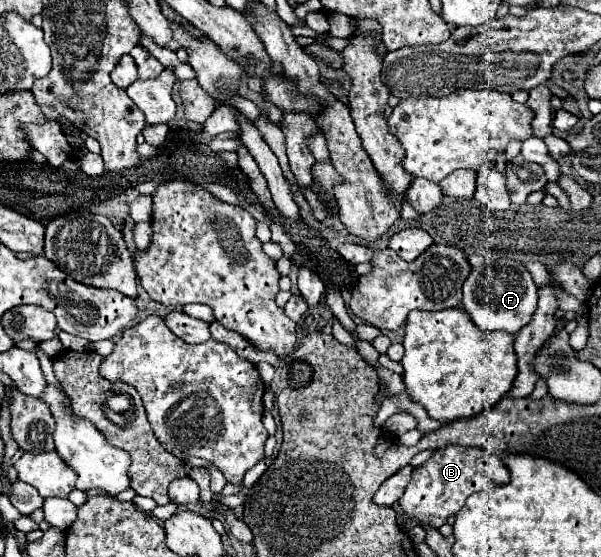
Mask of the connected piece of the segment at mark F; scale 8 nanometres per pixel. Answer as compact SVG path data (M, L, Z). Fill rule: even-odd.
M487 258L487 262L473 268L463 282L463 308L483 332L505 330L509 334L517 334L525 324L529 324L533 310L537 308L537 286L525 268L525 262Z

